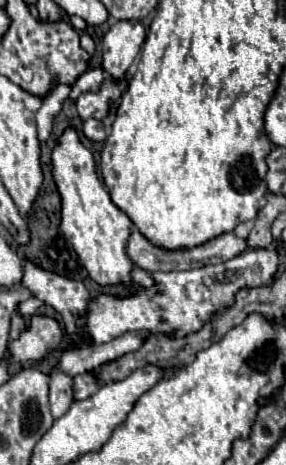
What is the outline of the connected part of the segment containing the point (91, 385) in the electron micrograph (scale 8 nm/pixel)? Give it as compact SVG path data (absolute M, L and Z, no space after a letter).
M93 372L75 376L75 380L73 380L73 396L75 396L75 400L85 400L91 394L95 394L95 390L99 390L99 382L97 382L97 376Z

